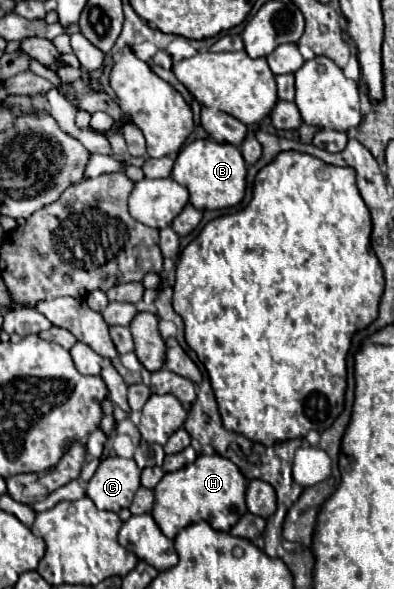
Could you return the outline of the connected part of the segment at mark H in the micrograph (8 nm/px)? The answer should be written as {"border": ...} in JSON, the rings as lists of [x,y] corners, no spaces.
{"border":[[[199,455],[195,463],[163,475],[153,489],[155,507],[151,515],[169,539],[175,539],[183,527],[199,521],[207,521],[217,531],[229,531],[247,513],[245,489],[247,479],[241,475],[237,465],[233,465],[233,461],[221,455]]]}

